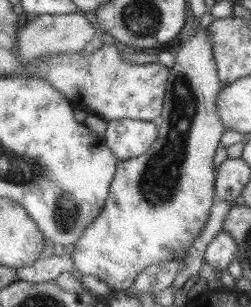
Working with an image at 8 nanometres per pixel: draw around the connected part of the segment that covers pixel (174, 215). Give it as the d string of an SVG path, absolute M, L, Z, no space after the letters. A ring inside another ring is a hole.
M196 25L191 39L181 44L176 52L168 72L164 101L157 121L157 138L143 155L118 162L101 213L85 227L72 251L77 275L96 276L115 291L131 290L137 274L149 266L167 260L180 261L205 226L216 200L213 156L225 128L216 109L216 100L222 88L206 29Z

